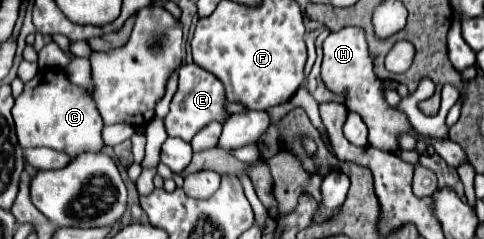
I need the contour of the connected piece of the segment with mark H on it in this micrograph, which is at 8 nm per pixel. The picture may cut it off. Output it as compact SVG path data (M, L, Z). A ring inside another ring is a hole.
M345 27L341 31L335 31L335 33L327 35L327 39L323 41L321 77L323 77L323 83L327 85L329 91L333 91L337 95L341 95L341 93L345 95L345 107L349 111L355 111L363 117L363 121L369 129L369 145L371 147L389 151L389 153L397 153L399 151L399 137L407 133L407 135L415 137L417 141L425 141L427 145L435 147L437 155L443 157L443 161L447 161L453 167L457 167L461 161L467 159L463 149L457 143L453 143L451 139L423 139L423 135L413 131L411 123L407 123L407 115L403 115L403 111L391 107L385 101L381 79L373 71L373 57L371 57L371 51L369 51L363 29ZM343 79L347 79L347 81L343 81Z

